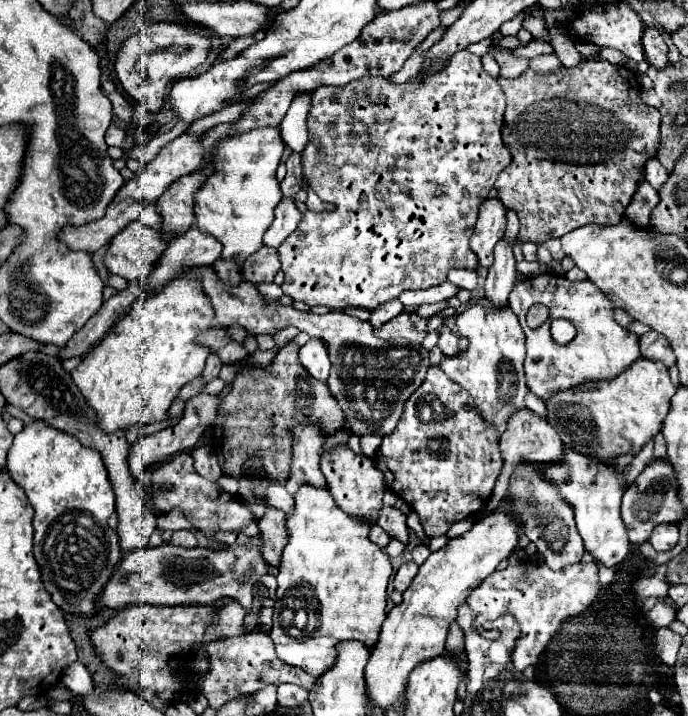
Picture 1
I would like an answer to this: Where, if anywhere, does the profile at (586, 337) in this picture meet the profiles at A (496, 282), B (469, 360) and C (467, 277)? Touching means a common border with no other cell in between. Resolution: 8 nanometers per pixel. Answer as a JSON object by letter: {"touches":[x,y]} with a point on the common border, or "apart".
{"A":{"touches":[510,292]},"B":{"touches":[524,345]},"C":"apart"}

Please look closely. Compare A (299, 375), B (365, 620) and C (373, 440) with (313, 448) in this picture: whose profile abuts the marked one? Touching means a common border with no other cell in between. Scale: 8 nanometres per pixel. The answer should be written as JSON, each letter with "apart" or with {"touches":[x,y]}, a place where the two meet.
{"A":{"touches":[291,442]},"B":{"touches":[309,484]},"C":"apart"}

